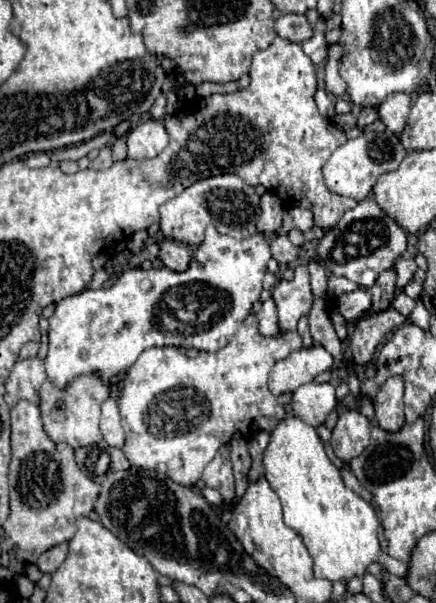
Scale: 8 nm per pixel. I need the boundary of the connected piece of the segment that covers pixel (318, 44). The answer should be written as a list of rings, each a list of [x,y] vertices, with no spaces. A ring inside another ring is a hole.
[[[322,29],[314,31],[312,39],[308,39],[306,43],[302,43],[302,49],[312,59],[314,65],[320,65],[326,59],[326,53],[328,53],[328,45],[326,45],[326,39],[324,39],[324,31]]]

